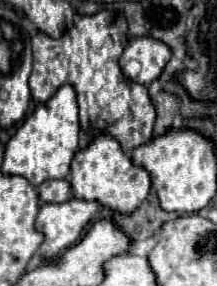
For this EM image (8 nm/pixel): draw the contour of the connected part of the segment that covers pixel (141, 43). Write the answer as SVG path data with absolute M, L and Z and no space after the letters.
M135 37L129 41L125 53L121 55L121 67L125 67L129 61L139 61L141 71L137 73L135 81L141 85L149 85L161 75L169 59L171 49L163 41L157 41L155 37Z

